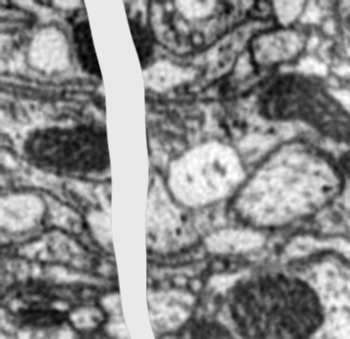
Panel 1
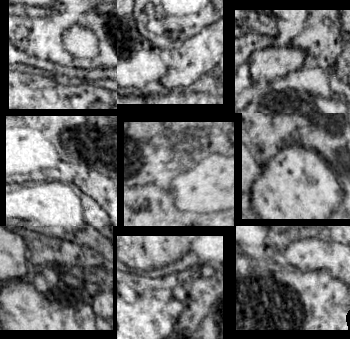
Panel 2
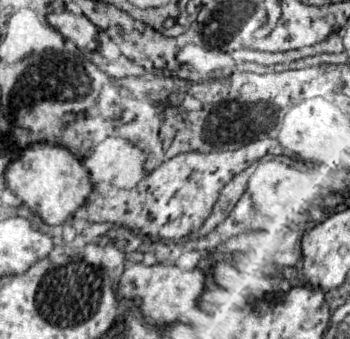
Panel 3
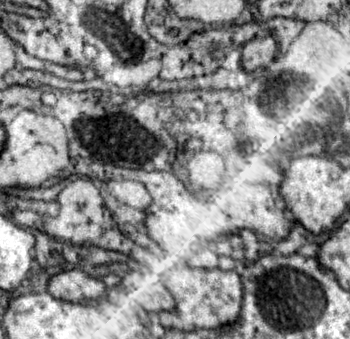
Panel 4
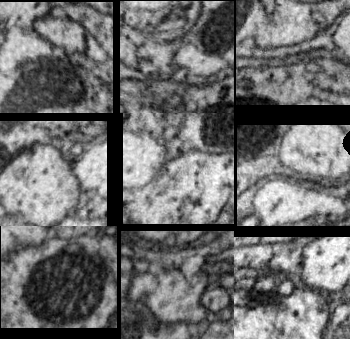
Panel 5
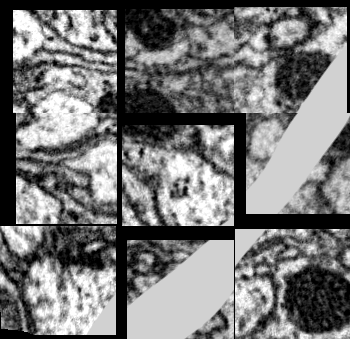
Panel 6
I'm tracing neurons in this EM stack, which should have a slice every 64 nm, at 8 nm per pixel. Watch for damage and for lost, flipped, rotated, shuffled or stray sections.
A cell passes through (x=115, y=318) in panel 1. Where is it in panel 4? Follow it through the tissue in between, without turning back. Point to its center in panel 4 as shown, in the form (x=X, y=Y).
(x=206, y=299)

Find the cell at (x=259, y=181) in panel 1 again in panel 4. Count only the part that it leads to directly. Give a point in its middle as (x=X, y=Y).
(x=317, y=191)

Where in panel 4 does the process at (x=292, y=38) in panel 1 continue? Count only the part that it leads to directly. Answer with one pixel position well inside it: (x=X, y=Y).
(x=258, y=53)

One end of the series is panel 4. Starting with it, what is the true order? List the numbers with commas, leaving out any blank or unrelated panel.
4, 6, 3, 5, 2, 1

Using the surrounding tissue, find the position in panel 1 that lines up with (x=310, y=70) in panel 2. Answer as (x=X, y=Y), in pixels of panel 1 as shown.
(x=312, y=55)

